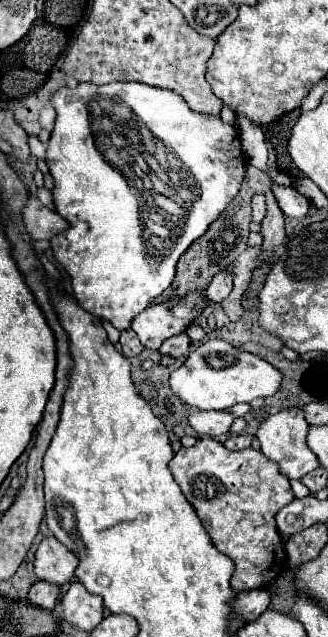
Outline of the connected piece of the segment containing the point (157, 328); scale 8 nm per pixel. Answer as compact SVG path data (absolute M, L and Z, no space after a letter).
M189 293L189 297L181 301L169 299L161 305L147 307L133 319L131 329L139 335L145 347L159 349L167 337L183 333L187 325L199 317L201 309L203 309L203 295Z

